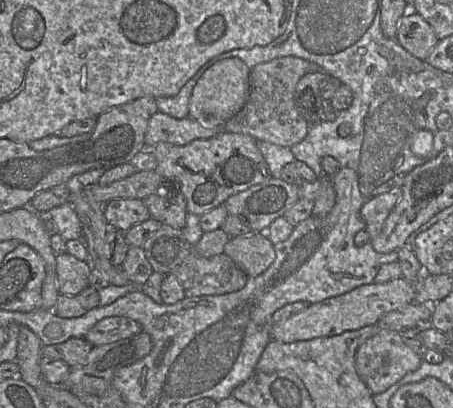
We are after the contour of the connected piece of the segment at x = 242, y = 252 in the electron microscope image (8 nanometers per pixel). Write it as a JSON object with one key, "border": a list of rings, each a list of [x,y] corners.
{"border":[[[265,233],[231,238],[224,254],[251,278],[263,274],[276,257],[274,244]]]}

